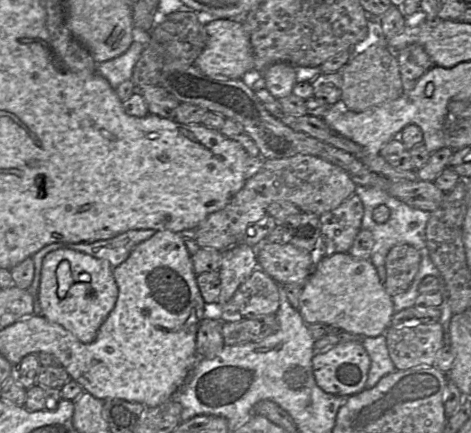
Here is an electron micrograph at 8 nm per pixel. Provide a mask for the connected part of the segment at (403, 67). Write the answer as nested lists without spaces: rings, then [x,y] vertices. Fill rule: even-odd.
[[[417,43],[409,44],[395,52],[395,56],[404,92],[412,90],[416,81],[433,66],[430,56]]]

